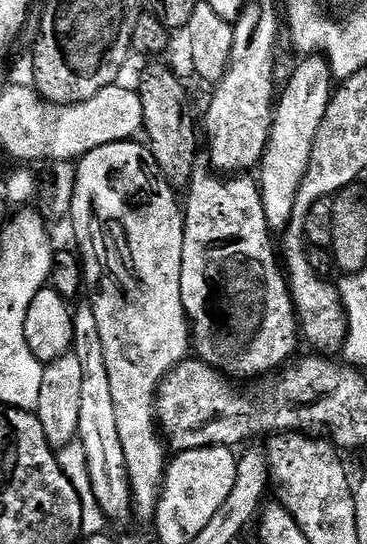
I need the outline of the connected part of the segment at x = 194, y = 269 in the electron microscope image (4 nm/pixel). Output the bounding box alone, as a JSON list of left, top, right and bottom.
[179,168,300,380]

